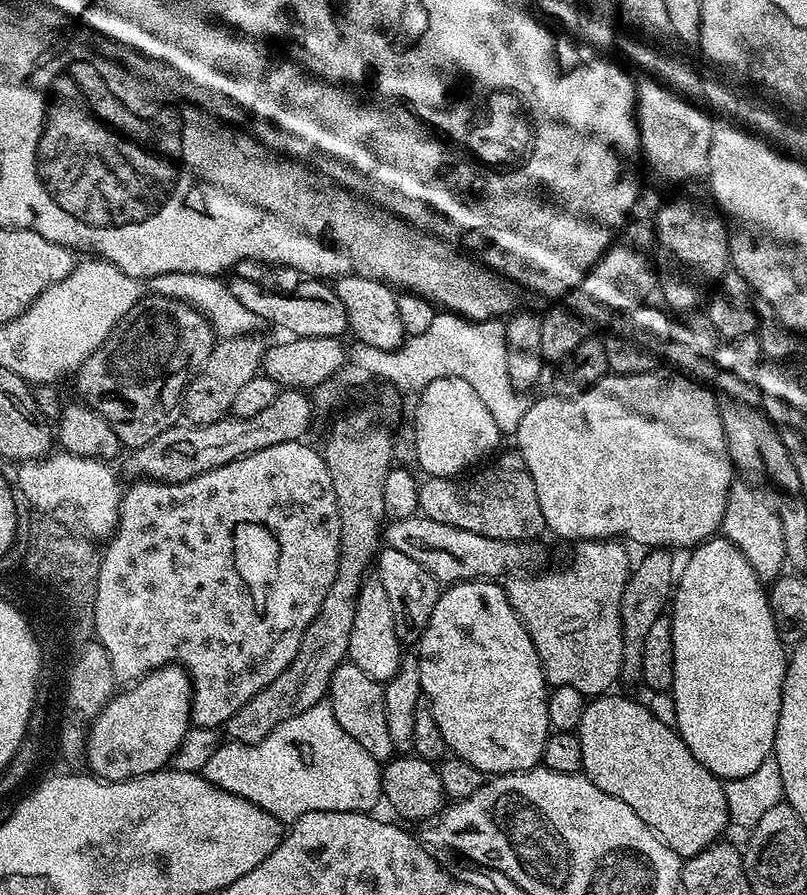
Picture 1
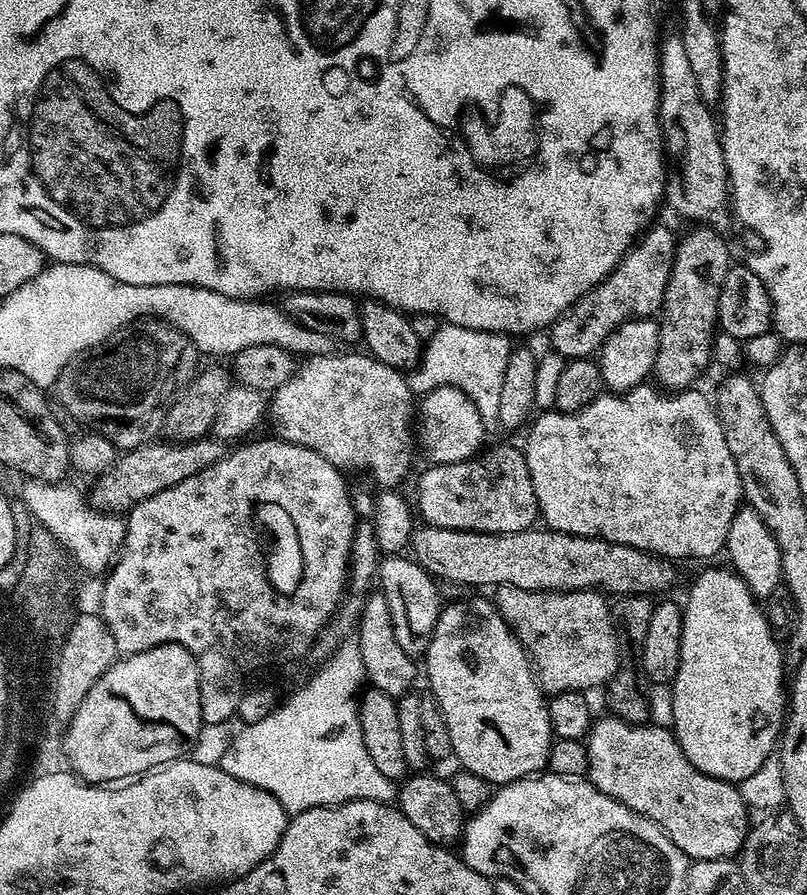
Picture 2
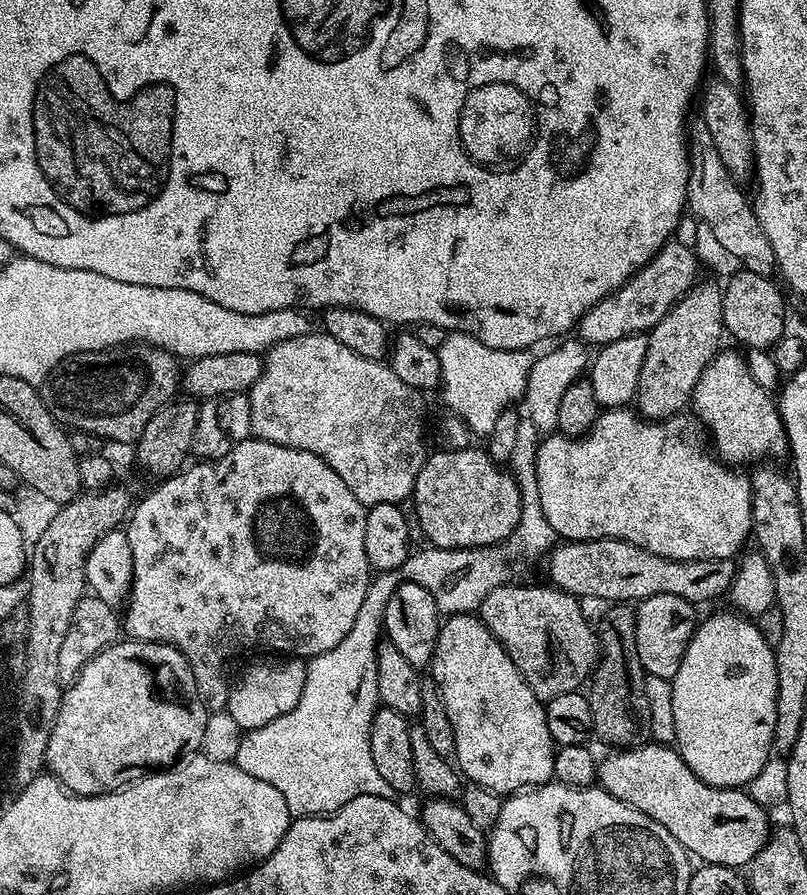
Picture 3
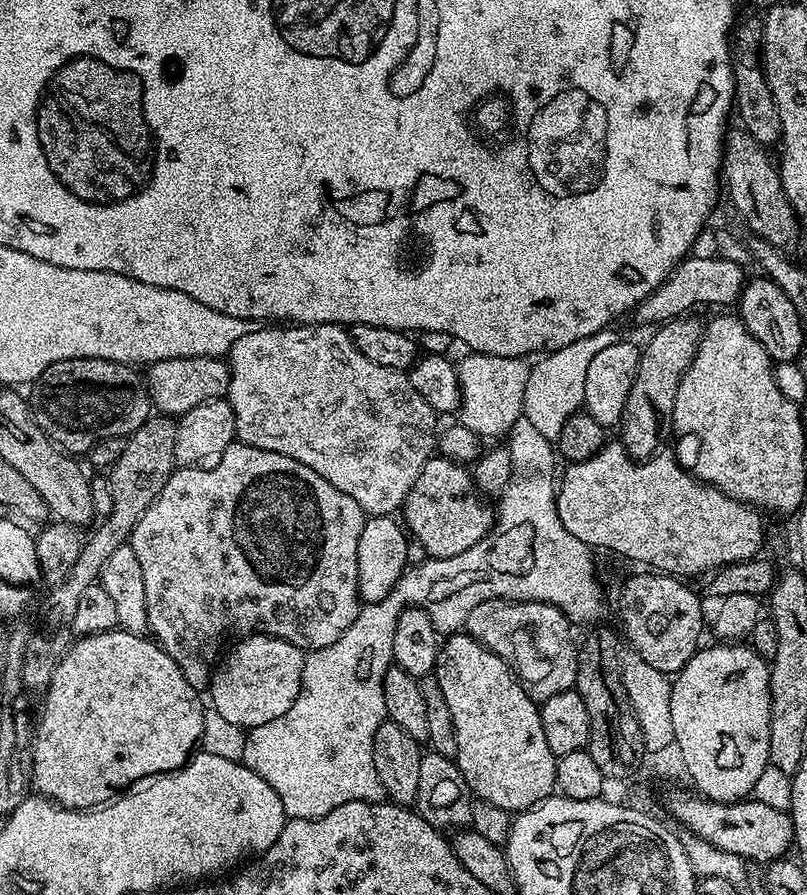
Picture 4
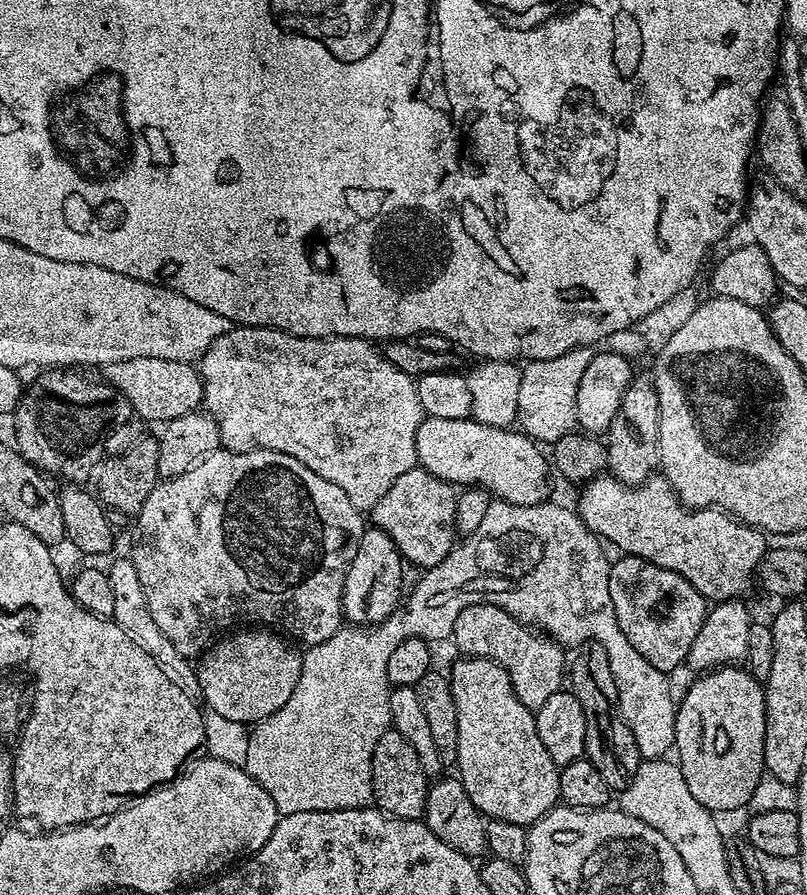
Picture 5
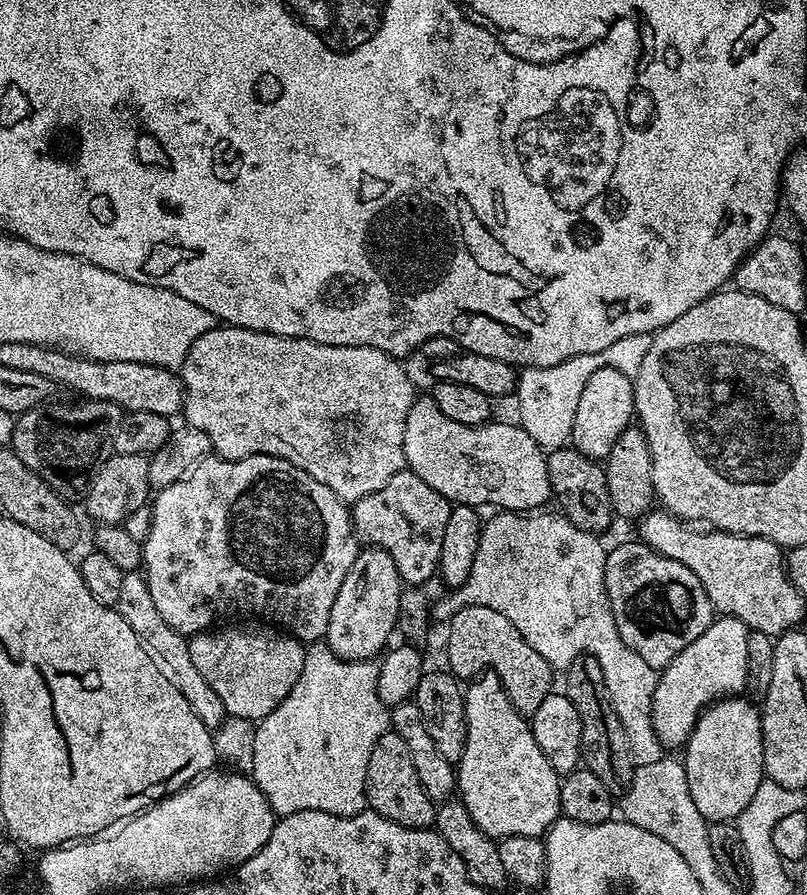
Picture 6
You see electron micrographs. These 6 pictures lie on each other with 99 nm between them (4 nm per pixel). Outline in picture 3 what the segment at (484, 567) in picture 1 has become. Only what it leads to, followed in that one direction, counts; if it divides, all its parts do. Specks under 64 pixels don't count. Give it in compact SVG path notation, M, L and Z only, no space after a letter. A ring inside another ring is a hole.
M570 540L560 542L547 553L548 576L555 587L571 596L585 598L593 596L604 602L639 602L654 594L678 594L678 598L686 598L694 606L701 606L707 600L716 600L725 595L732 579L736 577L736 560L667 560L658 554L650 554L650 550L634 546L625 540Z

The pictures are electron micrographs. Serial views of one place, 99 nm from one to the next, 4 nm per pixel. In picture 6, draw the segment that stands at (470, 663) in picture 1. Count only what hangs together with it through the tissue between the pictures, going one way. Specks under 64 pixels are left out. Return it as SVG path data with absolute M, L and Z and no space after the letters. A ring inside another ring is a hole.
M482 672L464 688L466 706L466 750L456 769L458 798L470 810L470 818L486 835L499 838L526 834L543 837L552 824L561 819L560 781L561 776L546 762L546 754L538 750L534 742L532 725L521 716L510 702L502 682L492 672Z

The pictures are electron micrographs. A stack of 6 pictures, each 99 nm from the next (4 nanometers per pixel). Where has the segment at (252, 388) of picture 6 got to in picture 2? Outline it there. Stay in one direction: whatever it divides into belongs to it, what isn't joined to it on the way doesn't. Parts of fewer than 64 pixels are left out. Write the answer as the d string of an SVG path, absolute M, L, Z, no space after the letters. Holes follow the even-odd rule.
M348 350L345 356L333 354L331 356L309 356L297 367L292 377L287 380L277 392L271 393L270 396L270 420L272 416L272 424L276 427L275 435L279 439L284 440L288 444L297 444L306 450L314 450L314 454L322 454L322 458L326 458L326 462L330 462L338 469L345 473L351 472L369 472L372 480L384 490L392 490L400 484L408 476L408 471L412 468L412 448L414 452L414 393L410 390L405 373L400 372L396 368L386 366L380 360L375 360L370 354L363 351L352 352L356 350Z

